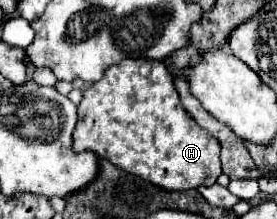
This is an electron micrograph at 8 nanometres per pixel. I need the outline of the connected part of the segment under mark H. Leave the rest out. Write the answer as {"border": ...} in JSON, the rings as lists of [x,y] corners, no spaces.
{"border":[[[123,60],[105,70],[103,78],[83,90],[83,100],[79,104],[79,122],[73,132],[73,150],[79,148],[97,152],[103,158],[109,158],[115,166],[149,180],[159,188],[173,190],[193,190],[199,186],[211,186],[221,174],[219,152],[221,144],[209,136],[195,120],[181,108],[179,94],[173,86],[173,78],[167,72],[163,62],[145,62],[145,60]]]}

